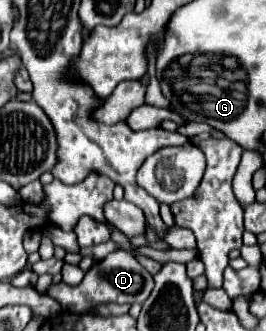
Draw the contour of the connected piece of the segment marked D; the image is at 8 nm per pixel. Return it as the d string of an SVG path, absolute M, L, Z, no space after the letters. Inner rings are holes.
M116 251L116 253L110 253L108 257L104 257L102 261L94 263L80 285L52 283L46 289L46 295L56 299L60 303L60 307L68 313L88 313L92 307L96 307L100 303L128 303L128 305L142 303L148 299L152 289L154 289L152 275L134 259L134 255L130 255L126 251Z

